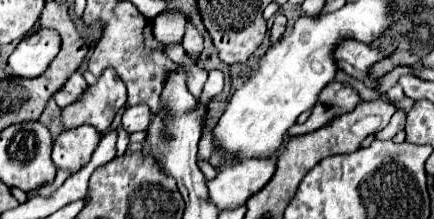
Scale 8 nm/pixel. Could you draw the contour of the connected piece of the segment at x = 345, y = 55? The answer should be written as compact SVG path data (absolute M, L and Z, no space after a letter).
M346 38L346 40L342 40L338 44L338 48L334 48L332 56L334 56L336 66L340 70L344 70L346 74L358 78L360 82L364 82L370 88L376 86L376 80L366 80L366 72L368 72L368 68L374 62L378 62L378 60L384 58L384 52L374 50L368 44L362 44L362 42Z

